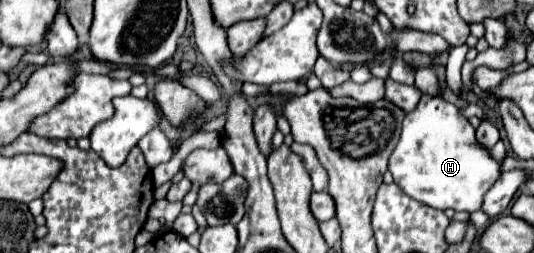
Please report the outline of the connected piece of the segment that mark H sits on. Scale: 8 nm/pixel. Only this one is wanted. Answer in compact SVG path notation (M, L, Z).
M424 94L420 106L404 118L400 142L390 156L390 172L394 182L418 202L438 210L452 208L454 212L472 214L482 208L484 194L500 178L502 162L478 144L474 126L454 104Z

